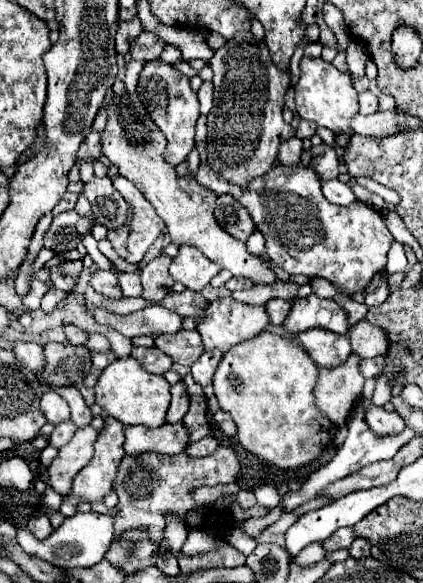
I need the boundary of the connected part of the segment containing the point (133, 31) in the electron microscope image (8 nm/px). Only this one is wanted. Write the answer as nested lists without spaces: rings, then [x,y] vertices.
[[[137,16],[133,20],[119,20],[117,36],[115,36],[115,48],[119,54],[129,52],[129,44],[137,36],[137,32],[141,32],[141,22]]]

